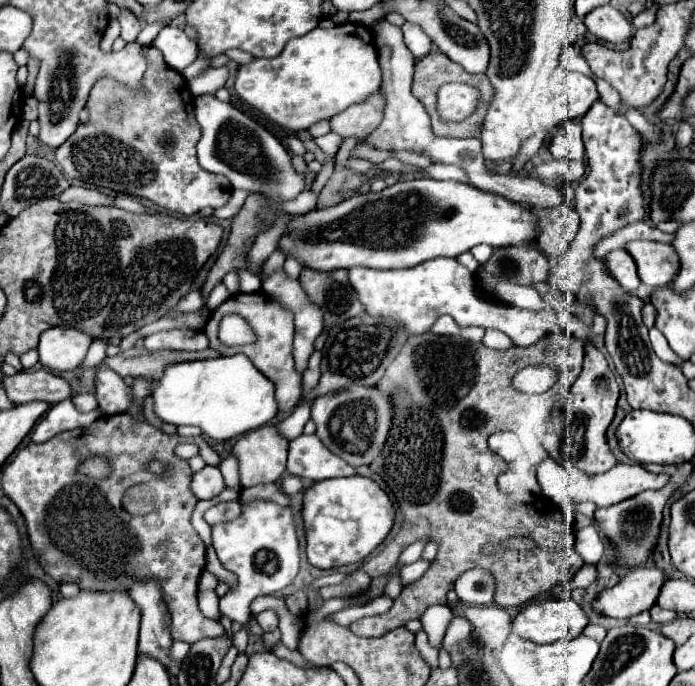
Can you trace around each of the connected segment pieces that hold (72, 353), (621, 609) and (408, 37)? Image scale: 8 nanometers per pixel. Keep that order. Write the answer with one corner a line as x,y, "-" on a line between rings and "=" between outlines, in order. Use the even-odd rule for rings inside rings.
51,327
39,337
39,363
51,371
71,371
85,359
91,341
91,335
77,329
=
639,567
627,573
613,587
603,589
589,605
601,617
625,621
655,605
657,589
661,589
663,573
655,567
=
404,23
402,32
403,41
415,58
425,57
431,51
431,37
417,23

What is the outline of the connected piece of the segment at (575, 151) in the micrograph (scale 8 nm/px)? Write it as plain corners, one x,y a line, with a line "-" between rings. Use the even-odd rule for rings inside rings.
567,121
561,131
551,141
551,153
557,159
583,159
583,141
581,141
581,123

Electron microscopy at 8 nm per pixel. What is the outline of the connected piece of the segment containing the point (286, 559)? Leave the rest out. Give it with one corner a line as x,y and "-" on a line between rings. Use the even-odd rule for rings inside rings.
275,503
243,505
241,519
213,527
213,547
225,569
237,575
237,587
219,599
219,609
231,621
245,627
249,603
257,595
271,595
293,583
299,571
299,541
289,507

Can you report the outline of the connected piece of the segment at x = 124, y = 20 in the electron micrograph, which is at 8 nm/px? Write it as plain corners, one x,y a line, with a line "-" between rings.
121,11
119,15
119,23
121,23
121,37
125,43
133,43
137,41
137,35
141,31
141,23
137,21
137,17
129,11

